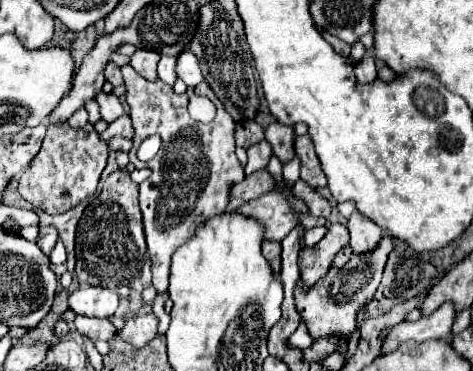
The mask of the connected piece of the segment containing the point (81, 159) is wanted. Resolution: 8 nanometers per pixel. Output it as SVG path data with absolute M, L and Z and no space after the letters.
M67 122L63 126L49 126L39 154L19 178L19 194L45 214L63 214L97 190L107 154L107 142L99 138L93 124L85 124L83 128L71 128Z

